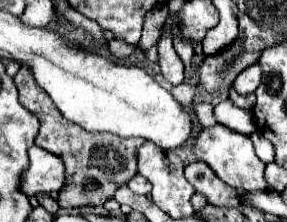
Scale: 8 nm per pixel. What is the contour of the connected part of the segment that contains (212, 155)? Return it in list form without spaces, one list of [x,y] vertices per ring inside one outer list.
[[[215,124],[211,128],[203,128],[195,138],[193,138],[193,146],[191,146],[193,154],[197,160],[205,162],[211,166],[211,170],[229,186],[237,188],[237,190],[255,190],[267,188],[267,182],[263,178],[263,168],[265,164],[257,158],[253,142],[249,136],[243,136],[227,126]]]

